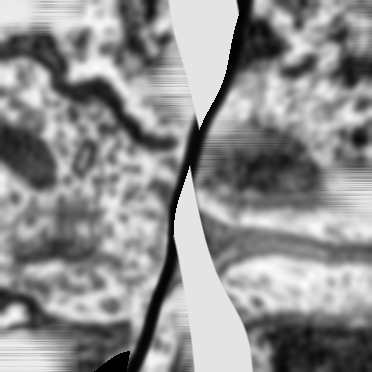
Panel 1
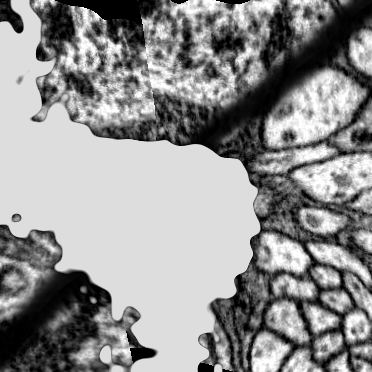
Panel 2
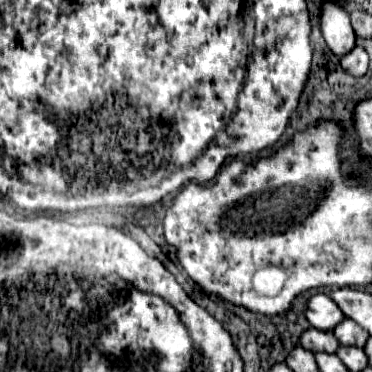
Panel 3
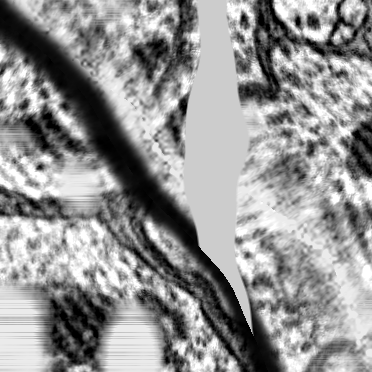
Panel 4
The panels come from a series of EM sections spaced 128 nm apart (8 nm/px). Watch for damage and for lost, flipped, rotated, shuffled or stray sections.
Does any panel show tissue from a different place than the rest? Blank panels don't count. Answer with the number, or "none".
none

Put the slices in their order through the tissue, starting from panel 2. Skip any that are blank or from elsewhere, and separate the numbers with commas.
2, 3, 1, 4

